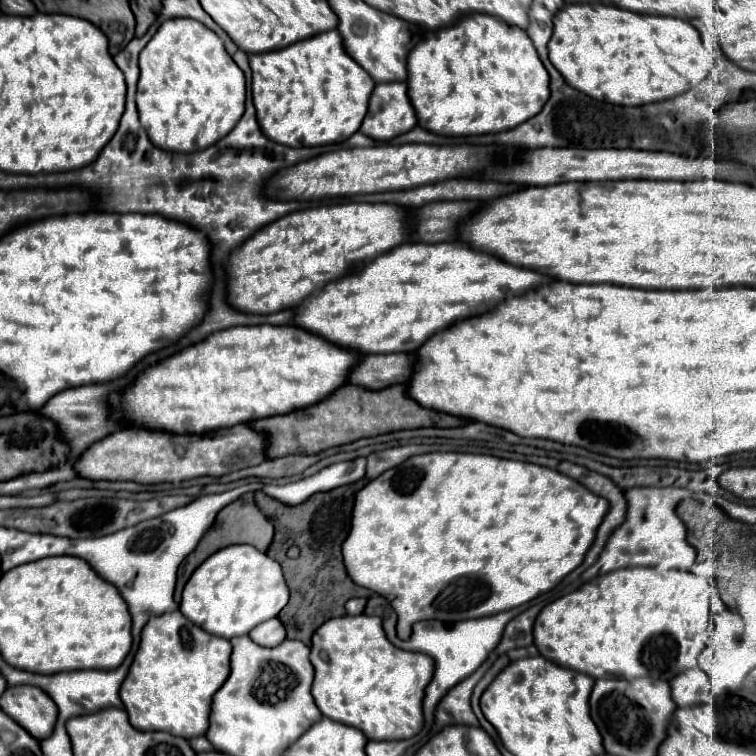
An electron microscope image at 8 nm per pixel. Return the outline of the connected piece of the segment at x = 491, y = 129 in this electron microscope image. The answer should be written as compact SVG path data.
M467 15L453 27L431 31L407 57L407 95L423 129L437 135L483 135L517 127L547 103L549 77L525 31L489 15Z

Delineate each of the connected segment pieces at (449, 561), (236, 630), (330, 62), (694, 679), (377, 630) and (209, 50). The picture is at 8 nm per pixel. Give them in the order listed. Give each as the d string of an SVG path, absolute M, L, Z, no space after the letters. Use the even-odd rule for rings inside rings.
M427 453L427 455L415 455L415 457L407 459L405 463L385 471L383 479L369 481L357 493L353 517L351 517L351 529L349 529L347 539L341 545L341 553L343 553L343 563L349 565L349 577L357 585L367 587L367 589L389 599L393 611L397 613L397 637L407 639L411 635L411 625L419 619L461 621L461 619L487 617L491 613L519 607L519 605L535 599L537 595L547 593L567 573L571 573L577 565L581 565L583 553L587 553L587 545L591 545L593 537L595 537L595 529L599 527L599 521L603 521L603 513L607 513L607 501L603 501L603 497L591 493L589 489L583 489L583 485L579 485L575 479L571 479L559 471L539 467L533 463L499 459L499 457L491 457L491 455Z
M229 545L207 557L189 577L183 589L181 613L203 631L231 639L247 635L255 625L277 617L287 605L289 589L281 567L251 545Z
M335 29L289 45L287 49L249 55L249 65L253 69L251 95L257 109L257 123L263 135L267 135L271 141L287 147L319 147L343 143L359 131L375 81L347 55L343 49L343 39Z
M699 667L687 669L673 677L669 681L671 685L671 695L677 707L687 707L687 705L701 705L701 703L711 703L711 693L709 693L709 679L705 671Z
M345 615L325 621L311 637L311 663L315 669L311 693L319 711L339 723L349 723L373 741L411 739L423 727L423 695L433 677L433 661L423 653L395 649L383 633L381 619L375 615Z
M179 17L165 21L147 47L139 55L141 77L137 83L139 121L145 127L151 143L165 151L191 153L201 151L223 139L239 121L245 109L245 75L227 55L223 41L203 23Z

